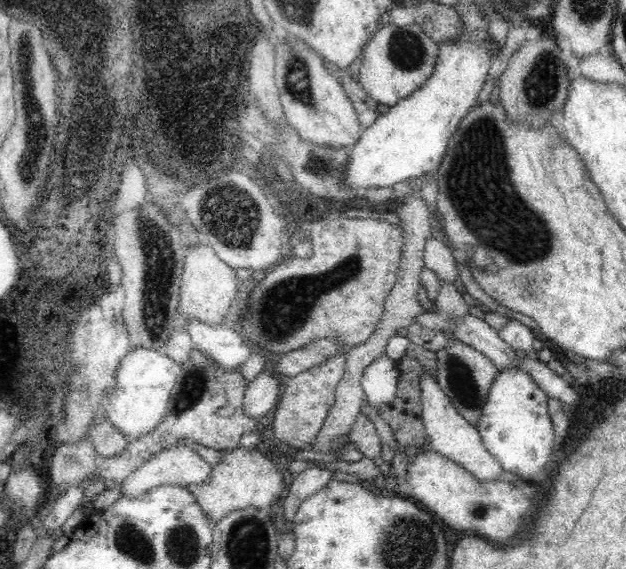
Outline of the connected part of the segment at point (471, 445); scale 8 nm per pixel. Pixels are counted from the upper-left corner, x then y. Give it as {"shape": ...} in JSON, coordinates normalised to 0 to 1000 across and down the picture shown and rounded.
{"shape":[[[676,659],[673,668],[673,701],[676,701],[676,749],[682,761],[682,784],[696,798],[740,821],[765,847],[800,845],[804,824],[775,789],[764,752],[741,738],[716,707],[714,696],[693,668],[692,659]]]}

